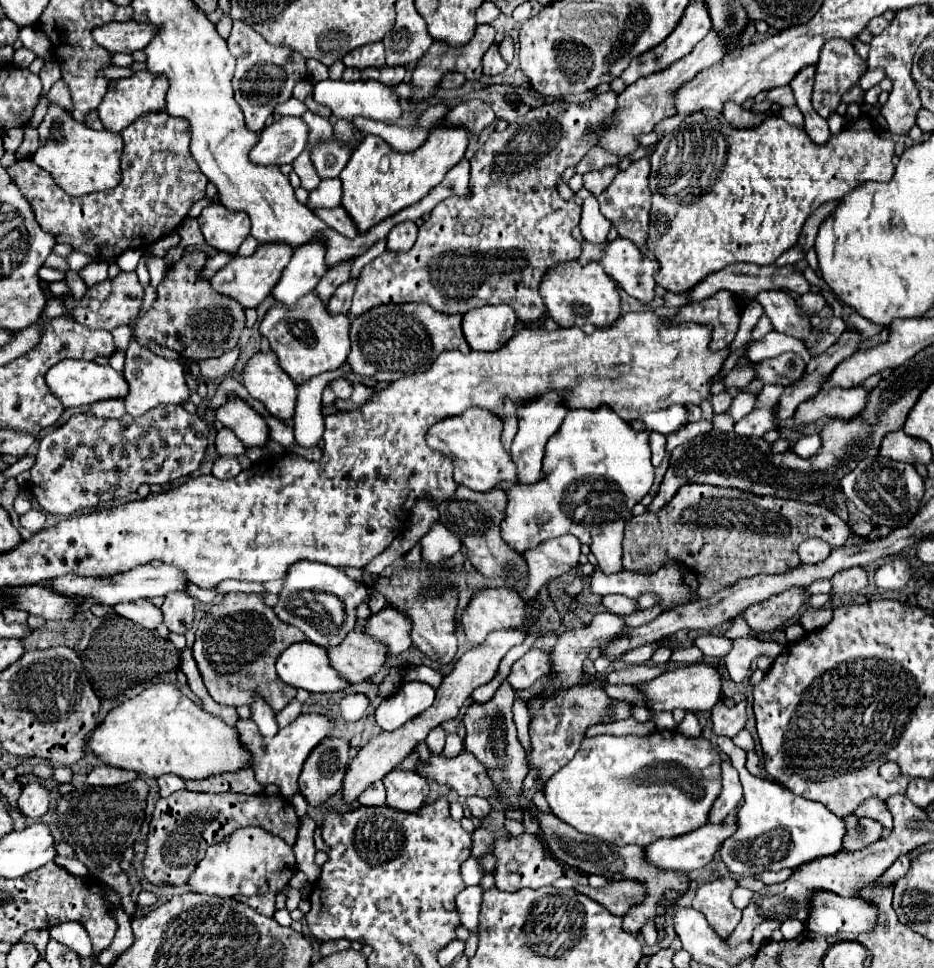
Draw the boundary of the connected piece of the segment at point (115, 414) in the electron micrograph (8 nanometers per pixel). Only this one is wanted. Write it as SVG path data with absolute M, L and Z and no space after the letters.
M106 399L102 403L92 403L90 405L92 415L102 417L102 419L120 419L124 411L124 399Z

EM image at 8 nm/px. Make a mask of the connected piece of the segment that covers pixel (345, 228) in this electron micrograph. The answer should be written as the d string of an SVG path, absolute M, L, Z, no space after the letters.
M334 207L334 209L316 209L314 211L330 229L338 231L344 237L356 237L358 229L354 227L354 219L350 219L350 215L346 215L346 211L342 211L342 207Z

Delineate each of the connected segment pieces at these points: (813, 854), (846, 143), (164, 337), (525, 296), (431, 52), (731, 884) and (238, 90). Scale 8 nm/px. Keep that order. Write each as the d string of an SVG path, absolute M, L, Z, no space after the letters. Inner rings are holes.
M718 737L718 747L728 755L732 765L740 773L742 787L748 789L748 801L744 801L742 809L738 809L736 823L738 831L730 835L720 847L720 857L730 873L736 877L744 875L758 875L766 869L780 871L780 869L796 869L810 859L818 859L824 855L834 855L842 849L844 837L844 823L836 817L828 807L818 801L796 797L794 793L786 791L774 781L762 779L752 775L746 769L746 753L744 749L736 747L730 737Z
M694 113L688 115L680 127L672 133L668 133L656 147L656 151L650 155L650 163L652 163L652 171L650 171L650 189L652 189L652 211L650 211L650 235L648 235L648 249L656 255L656 259L660 261L660 273L656 273L656 283L662 285L666 291L688 291L692 289L698 281L702 281L706 275L736 263L736 261L744 261L744 263L756 263L756 265L770 265L774 263L784 251L788 251L790 247L796 245L796 239L800 235L800 229L804 225L804 221L810 217L810 213L814 209L818 209L822 203L826 201L836 201L842 199L852 185L862 183L862 181L890 181L894 175L894 141L886 139L884 135L880 135L872 123L870 117L860 117L856 123L852 123L850 127L842 129L838 135L832 135L828 139L826 145L816 145L802 127L794 127L790 123L786 123L780 115L770 115L766 117L758 127L750 127L750 129L734 129L734 127L726 127L724 129L724 121L716 119L716 117L706 117L704 113Z
M194 251L186 253L166 273L164 283L158 285L158 299L136 327L136 337L142 345L148 339L154 339L156 343L170 347L192 361L220 357L238 345L240 333L246 327L244 307L228 295L218 295L218 291L210 287L210 281L200 277L206 263L206 253Z
M610 89L592 101L564 103L552 101L530 109L524 117L502 133L492 133L472 157L470 193L440 201L430 217L422 221L418 241L410 251L384 251L370 261L358 277L350 315L358 317L380 303L426 303L440 313L460 313L484 305L510 305L518 319L528 323L544 315L546 307L540 299L538 285L544 271L562 261L580 257L582 245L572 237L572 229L580 223L580 207L566 201L558 193L560 175L594 147L594 129L616 109L616 93Z
M478 25L476 27L476 33L474 37L464 43L464 45L458 45L458 47L452 47L448 45L446 41L434 41L432 47L428 49L428 53L420 59L420 63L416 65L414 73L412 73L412 85L414 85L414 101L422 101L422 99L428 99L432 95L432 89L438 87L440 79L442 79L442 73L446 71L458 71L458 73L464 73L466 79L480 79L482 75L482 55L484 51L494 43L494 35L496 31L490 27L490 25Z
M718 877L710 883L704 883L692 901L692 907L702 911L710 927L714 927L718 937L724 939L734 931L742 917L742 911L736 909L732 903L732 891L736 887L738 887L736 879Z
M242 21L234 23L232 33L228 37L228 49L234 53L238 61L236 73L232 79L234 97L244 111L246 127L254 133L260 133L264 129L268 115L272 115L274 107L290 99L296 83L306 79L306 59L302 59L302 55L298 55L288 47L270 45L268 41L264 41L262 35L258 35L254 29L244 25Z

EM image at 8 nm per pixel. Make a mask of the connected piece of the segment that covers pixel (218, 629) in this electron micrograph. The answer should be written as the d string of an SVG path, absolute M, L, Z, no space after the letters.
M228 593L200 619L192 653L216 703L232 707L250 705L250 691L256 691L274 711L280 711L294 697L296 689L278 679L274 663L288 645L298 641L306 641L306 635L282 623L256 593Z

